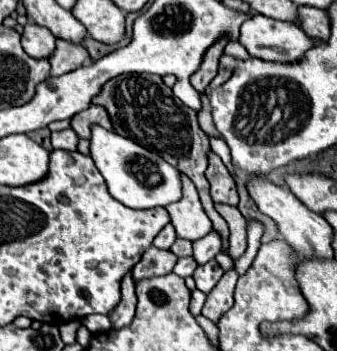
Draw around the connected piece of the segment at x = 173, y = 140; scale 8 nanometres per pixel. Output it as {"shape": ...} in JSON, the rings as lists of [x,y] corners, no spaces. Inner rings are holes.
{"shape":[[[121,74],[121,76],[105,82],[105,86],[101,88],[101,94],[97,94],[93,98],[93,104],[101,104],[107,108],[117,134],[121,134],[149,150],[155,150],[171,166],[185,172],[193,180],[193,184],[197,186],[205,214],[211,218],[213,228],[225,238],[223,252],[227,252],[227,238],[229,238],[227,222],[213,208],[213,200],[209,194],[209,182],[205,178],[209,140],[207,140],[205,132],[201,130],[201,126],[197,124],[195,110],[185,106],[179,98],[175,98],[171,88],[165,86],[161,76],[155,76],[155,74]]]}

